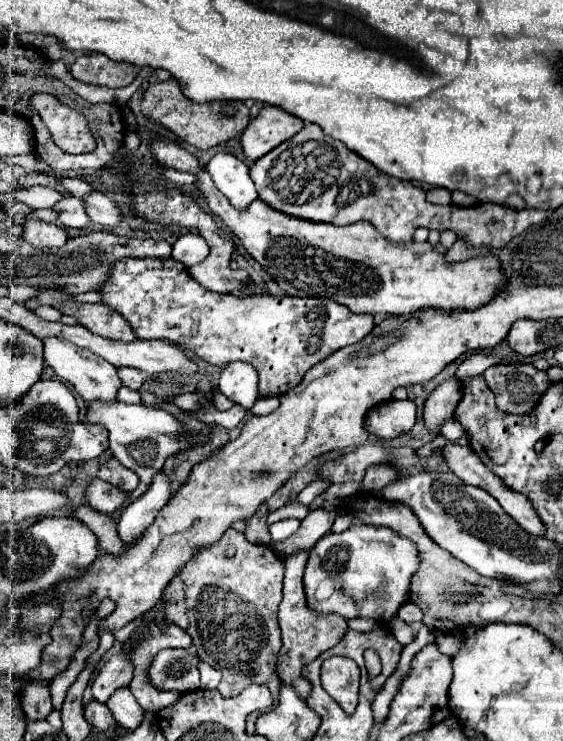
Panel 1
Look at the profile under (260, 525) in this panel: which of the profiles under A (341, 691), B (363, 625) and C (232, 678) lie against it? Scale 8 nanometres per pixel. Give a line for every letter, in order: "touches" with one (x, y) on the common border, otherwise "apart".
A: apart
B: apart
C: touches (253, 543)

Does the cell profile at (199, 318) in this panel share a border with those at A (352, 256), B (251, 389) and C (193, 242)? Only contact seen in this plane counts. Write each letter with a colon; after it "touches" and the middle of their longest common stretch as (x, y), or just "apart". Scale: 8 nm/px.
A: touches (331, 299)
B: touches (252, 368)
C: touches (180, 262)

